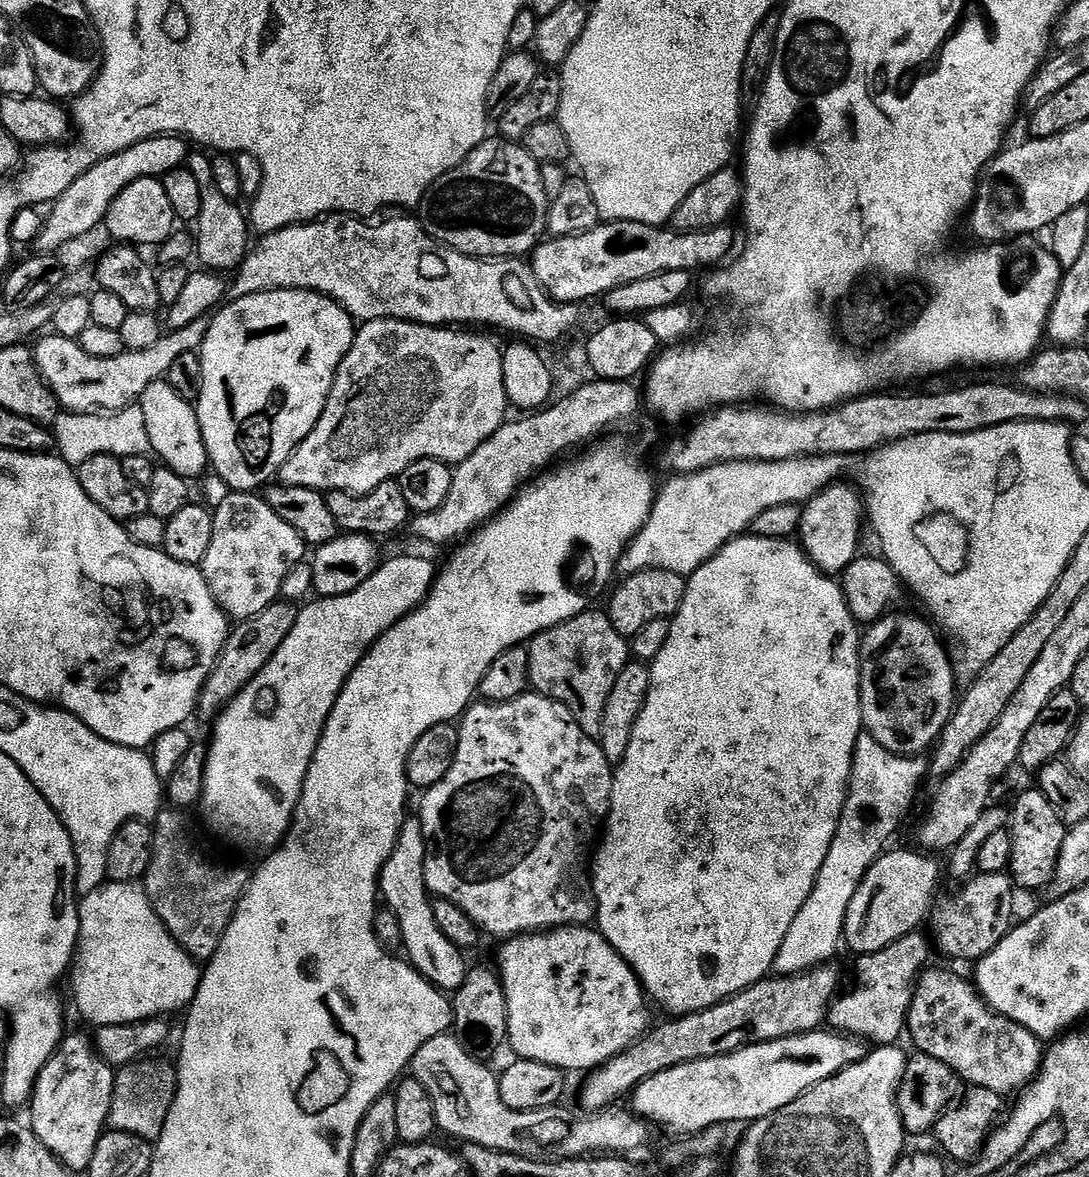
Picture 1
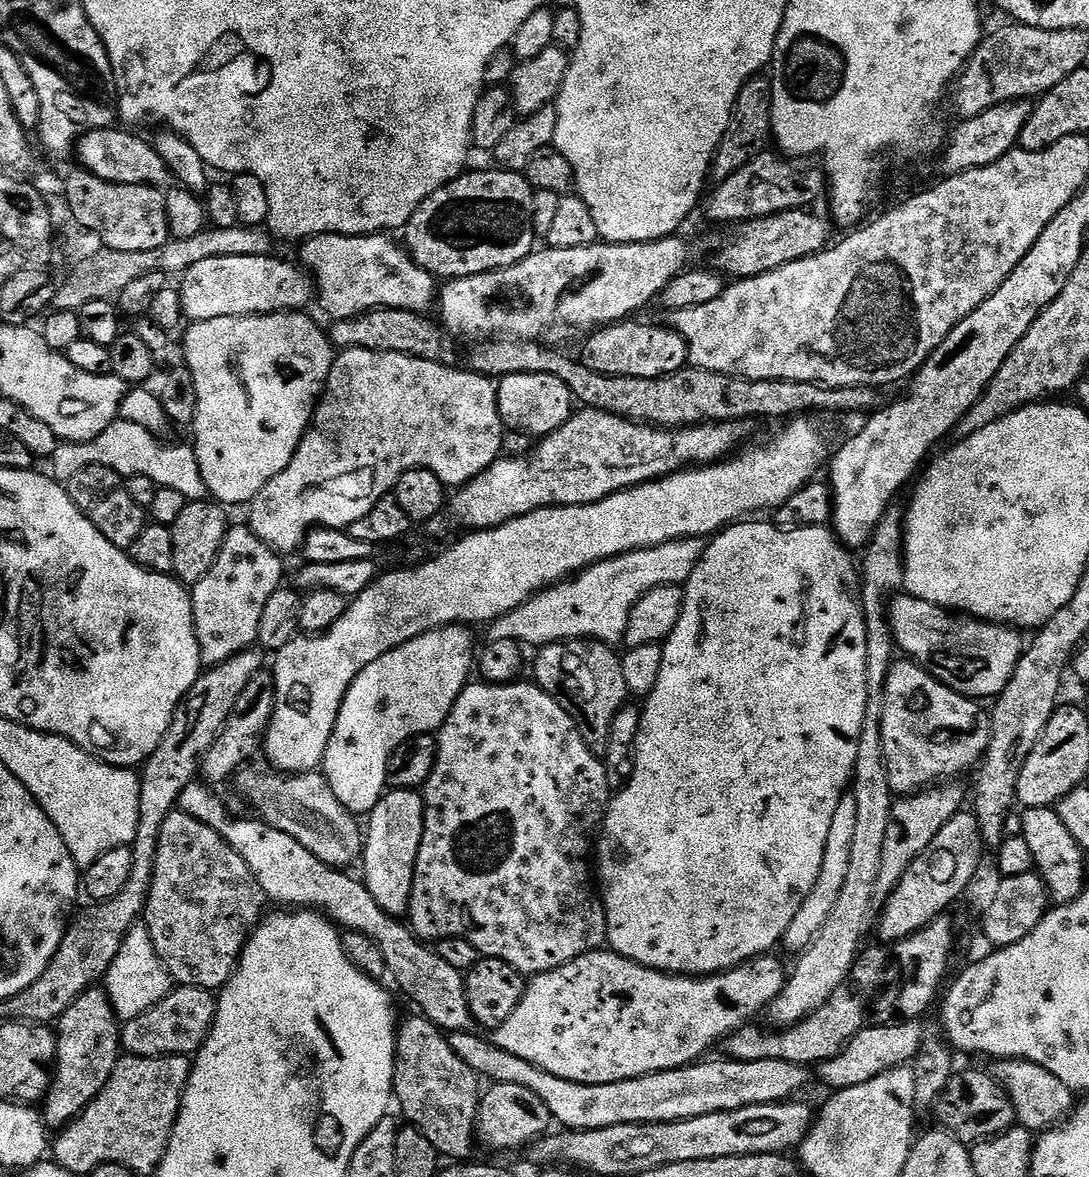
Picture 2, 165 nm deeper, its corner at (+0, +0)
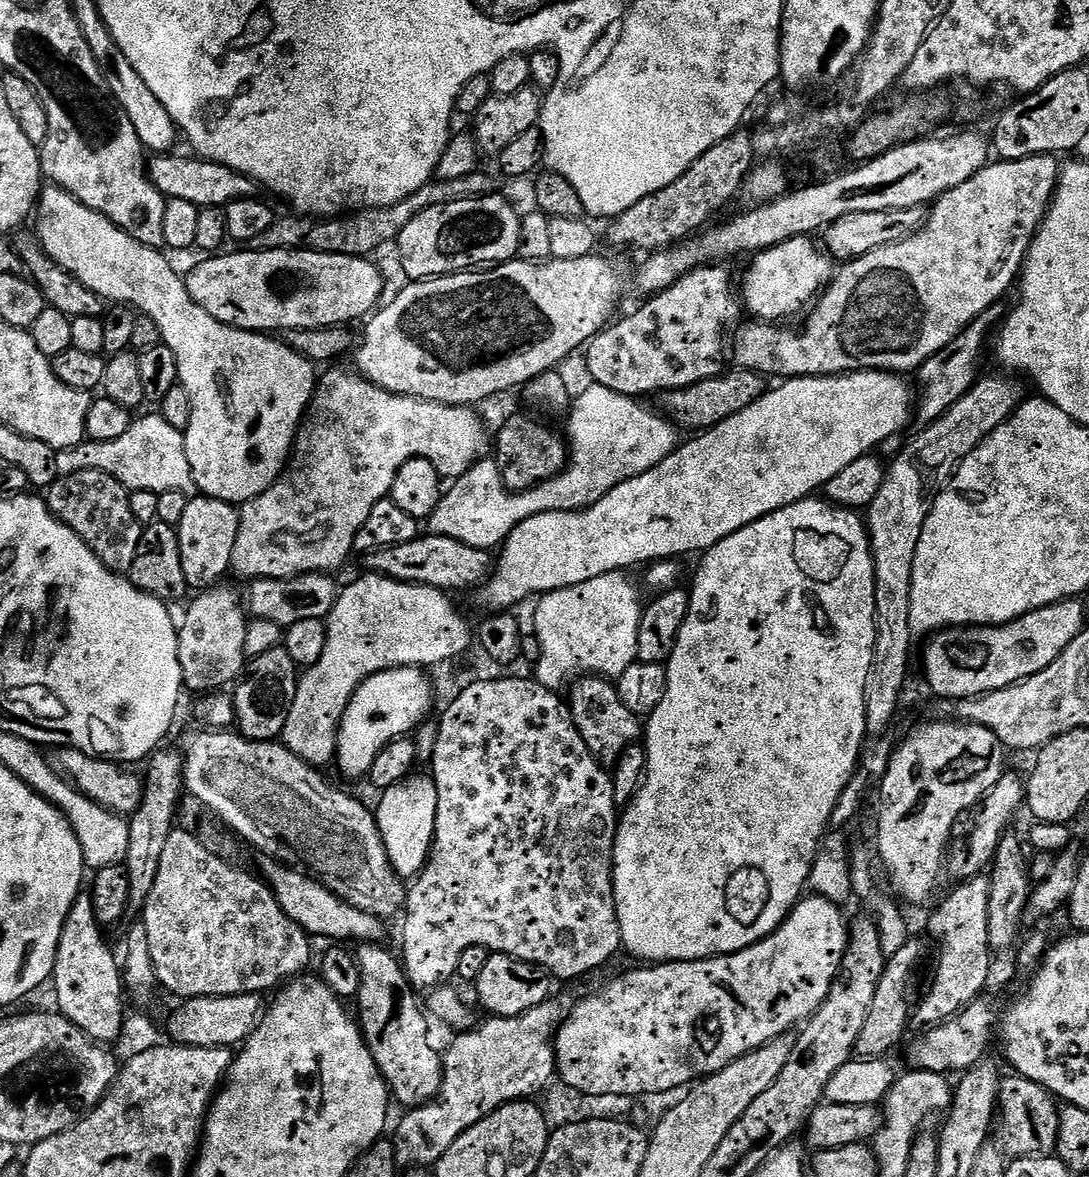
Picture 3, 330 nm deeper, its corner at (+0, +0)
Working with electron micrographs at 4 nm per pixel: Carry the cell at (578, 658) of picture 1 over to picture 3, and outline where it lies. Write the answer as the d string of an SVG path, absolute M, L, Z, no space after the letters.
M591 674L580 677L571 685L566 703L572 710L572 717L594 758L599 764L614 766L622 754L642 736L641 717L635 716L622 702L620 689L611 679Z

